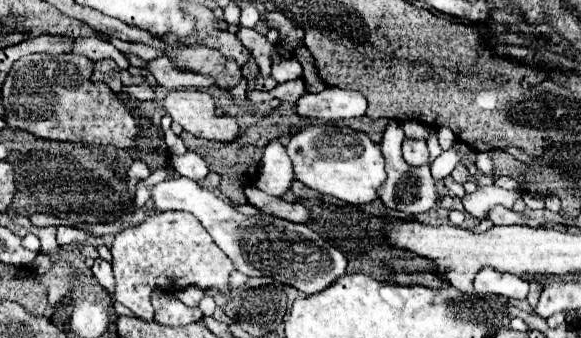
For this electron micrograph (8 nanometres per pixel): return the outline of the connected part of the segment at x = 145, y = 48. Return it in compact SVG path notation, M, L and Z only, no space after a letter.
M111 38L111 44L113 44L117 50L121 50L123 53L135 54L146 62L155 60L155 58L159 58L163 55L163 50L160 48L139 43L125 42L123 40L117 40L117 38Z

